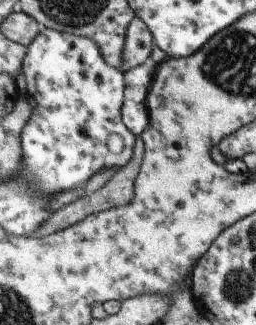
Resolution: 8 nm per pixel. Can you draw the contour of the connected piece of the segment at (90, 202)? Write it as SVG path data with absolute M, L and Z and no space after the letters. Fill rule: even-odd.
M135 136L132 157L129 159L129 162L121 169L116 170L115 173L111 175L111 178L107 179L107 181L97 189L97 192L84 194L82 197L75 199L72 203L67 203L67 205L63 205L60 209L51 212L49 219L47 219L44 225L39 227L37 231L33 231L33 235L27 235L26 237L44 237L45 235L62 231L65 227L70 227L71 225L78 223L81 219L85 219L87 215L92 215L99 211L106 211L111 207L119 207L119 205L129 203L129 201L133 199L133 183L137 177L143 153L143 141L139 136Z

